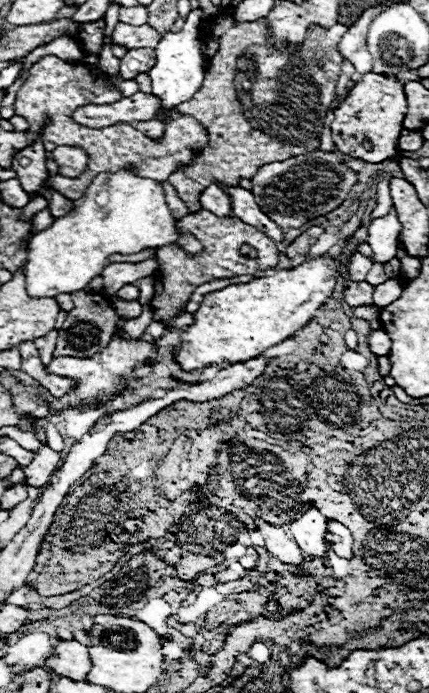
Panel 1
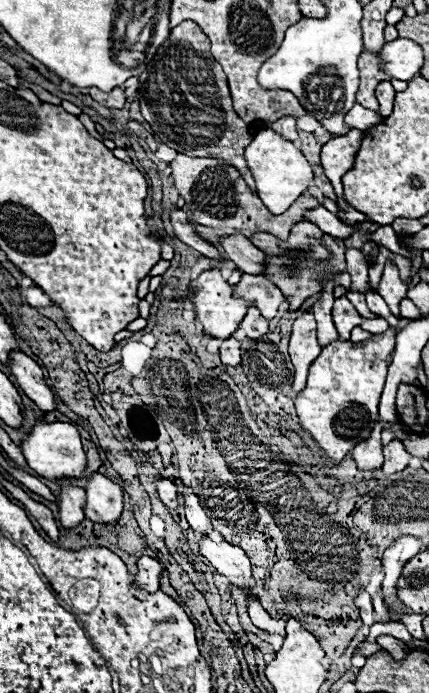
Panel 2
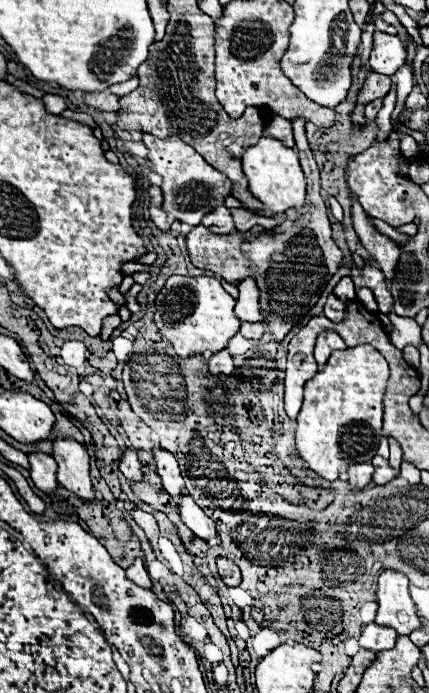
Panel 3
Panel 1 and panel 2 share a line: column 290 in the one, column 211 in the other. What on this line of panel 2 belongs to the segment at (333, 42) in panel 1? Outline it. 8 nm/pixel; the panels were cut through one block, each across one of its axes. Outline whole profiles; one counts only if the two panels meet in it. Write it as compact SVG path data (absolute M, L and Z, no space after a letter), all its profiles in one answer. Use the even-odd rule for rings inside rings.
M184 20L178 26L172 28L168 40L158 48L154 60L146 66L146 70L140 74L140 110L144 120L152 126L158 140L176 152L188 154L188 156L202 156L202 158L220 158L230 162L240 170L248 186L254 190L254 180L250 174L250 168L244 158L246 146L252 142L248 124L240 120L240 116L232 108L226 76L216 64L216 60L210 54L210 40L204 36L204 32L196 26L192 20Z

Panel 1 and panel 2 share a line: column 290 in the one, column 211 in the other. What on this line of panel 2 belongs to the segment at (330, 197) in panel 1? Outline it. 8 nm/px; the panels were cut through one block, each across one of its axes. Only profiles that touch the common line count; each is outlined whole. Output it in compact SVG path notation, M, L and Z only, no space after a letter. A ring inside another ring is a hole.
M178 154L176 160L170 162L170 168L172 168L174 186L180 192L180 196L186 200L188 208L192 210L192 218L198 224L220 230L226 236L242 234L242 236L250 238L258 232L268 232L268 234L278 236L280 240L286 240L292 230L292 224L306 222L304 214L308 210L320 206L314 196L302 194L292 204L292 208L288 208L280 216L274 216L264 208L264 204L258 200L258 196L248 188L242 174L232 164L218 160L218 158L190 158L190 156Z

